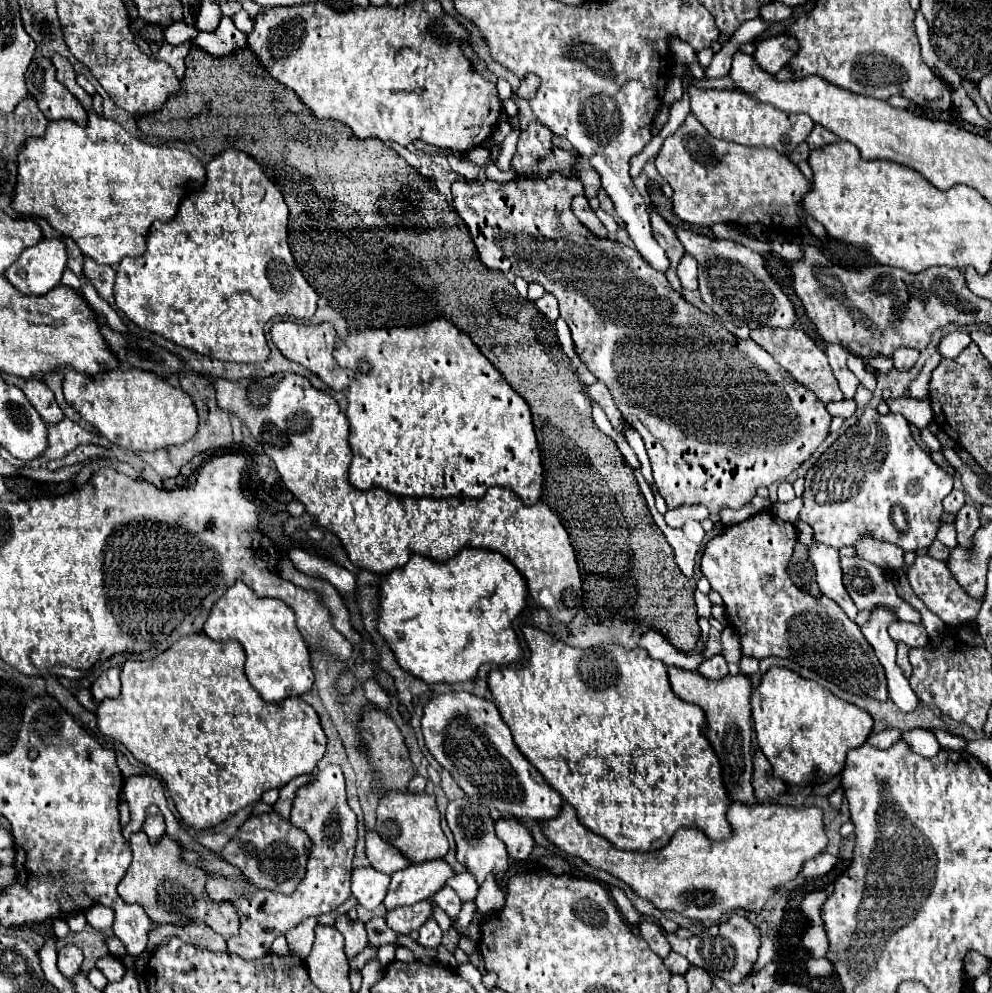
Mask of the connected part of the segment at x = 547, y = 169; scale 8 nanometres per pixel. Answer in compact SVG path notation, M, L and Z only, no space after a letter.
M533 122L519 138L517 152L511 158L511 168L519 178L547 178L547 174L553 172L577 178L579 162L581 156L575 150L553 146L547 126Z

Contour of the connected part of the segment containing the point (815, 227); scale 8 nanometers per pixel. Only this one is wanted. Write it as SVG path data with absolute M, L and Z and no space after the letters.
M689 114L681 128L669 136L659 154L657 154L657 170L659 174L671 184L673 188L673 210L675 214L689 224L697 226L711 226L717 222L737 222L737 224L775 224L775 218L783 226L797 226L805 224L815 236L823 236L825 230L819 226L811 216L807 216L801 208L801 198L809 192L809 182L799 172L795 164L789 162L785 154L779 154L771 148L747 148L735 142L717 140L701 126L701 122Z

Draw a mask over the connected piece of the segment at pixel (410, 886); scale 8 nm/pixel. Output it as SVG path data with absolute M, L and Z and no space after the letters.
M439 858L437 862L411 864L409 868L391 874L383 904L387 910L393 910L397 906L411 906L425 898L433 898L437 890L441 890L453 876L453 866L443 858Z

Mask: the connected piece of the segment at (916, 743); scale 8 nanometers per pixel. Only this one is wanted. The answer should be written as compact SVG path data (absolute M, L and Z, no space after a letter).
M915 728L909 732L901 734L901 740L911 748L911 752L923 756L923 758L933 758L939 754L941 746L935 738L935 734L931 730L923 730L923 728Z

